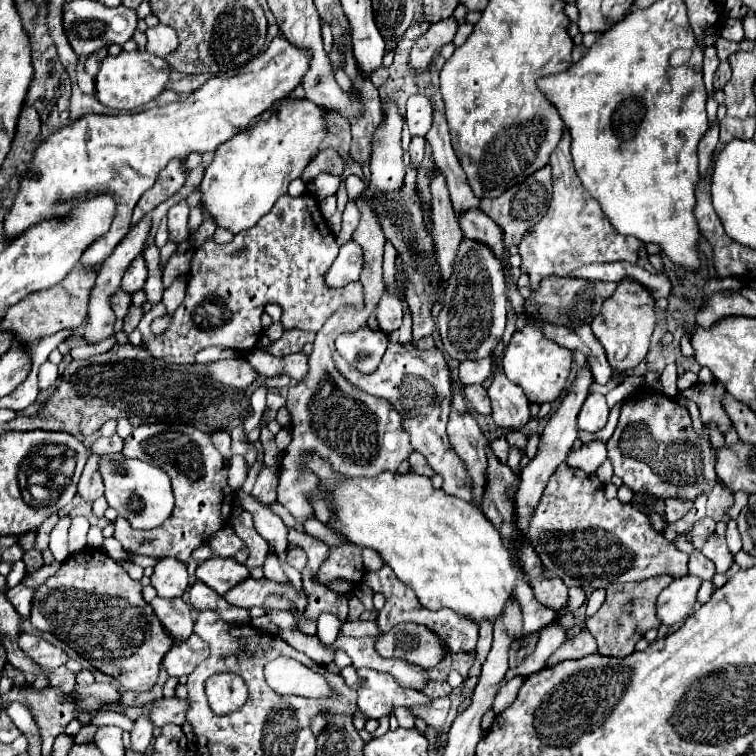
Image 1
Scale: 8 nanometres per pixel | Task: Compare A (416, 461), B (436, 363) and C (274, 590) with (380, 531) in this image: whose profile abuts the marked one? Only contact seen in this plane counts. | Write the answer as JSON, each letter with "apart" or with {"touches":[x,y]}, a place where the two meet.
{"A":{"touches":[420,474]},"B":{"touches":[457,496]},"C":"apart"}

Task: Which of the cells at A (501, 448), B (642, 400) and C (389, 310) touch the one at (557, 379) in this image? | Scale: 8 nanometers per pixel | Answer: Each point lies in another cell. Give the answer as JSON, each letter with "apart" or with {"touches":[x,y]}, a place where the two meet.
{"A":"apart","B":"apart","C":"apart"}

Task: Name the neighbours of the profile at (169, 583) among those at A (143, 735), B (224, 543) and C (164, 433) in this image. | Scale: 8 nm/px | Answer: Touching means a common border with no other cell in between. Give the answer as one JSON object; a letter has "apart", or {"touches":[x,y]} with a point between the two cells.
{"A":"apart","B":"apart","C":{"touches":[173,556]}}

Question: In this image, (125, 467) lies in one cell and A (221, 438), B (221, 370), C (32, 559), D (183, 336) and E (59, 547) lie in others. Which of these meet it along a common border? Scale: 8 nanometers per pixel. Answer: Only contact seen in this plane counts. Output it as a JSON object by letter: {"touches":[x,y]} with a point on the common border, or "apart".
{"A":"apart","B":"apart","C":"apart","D":"apart","E":"apart"}

